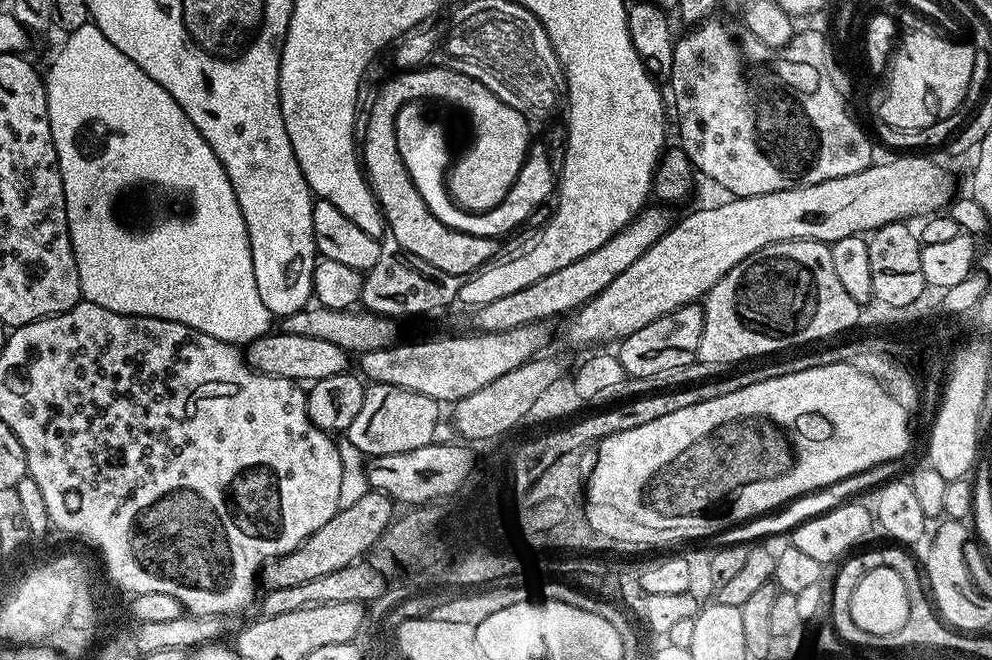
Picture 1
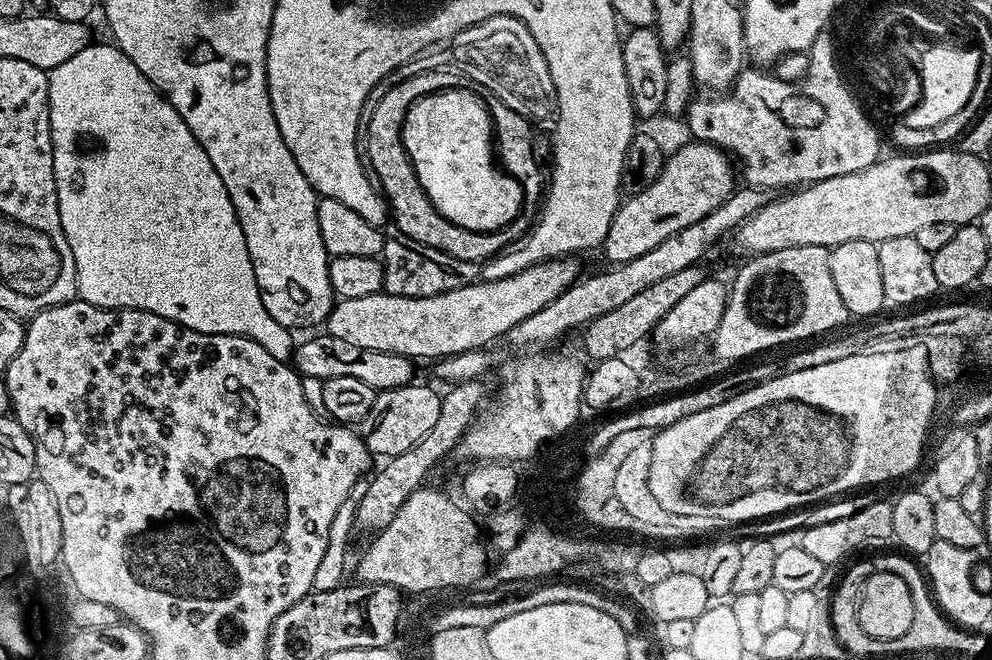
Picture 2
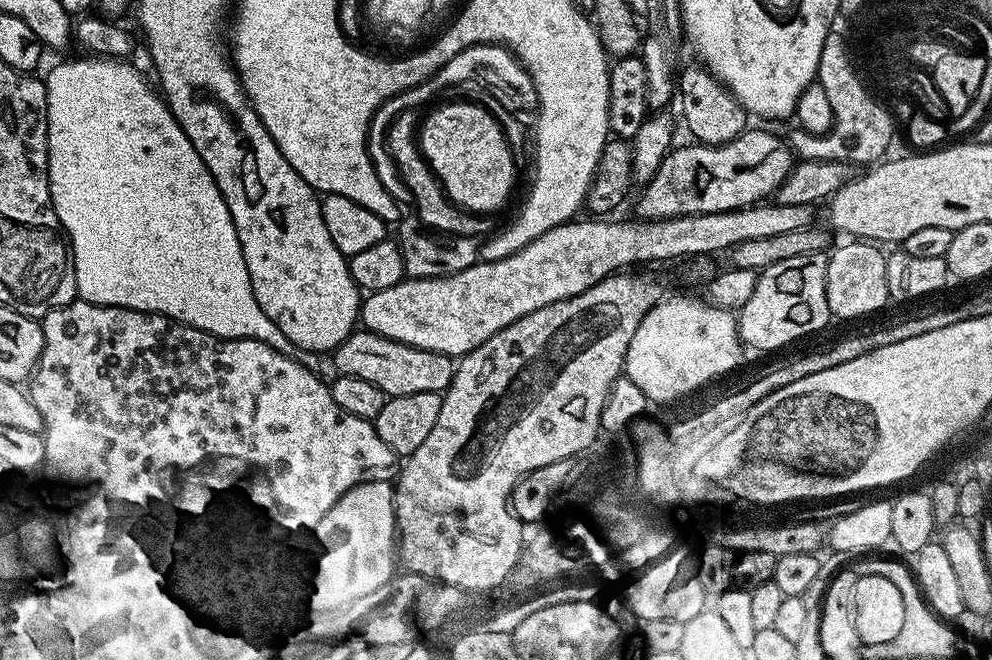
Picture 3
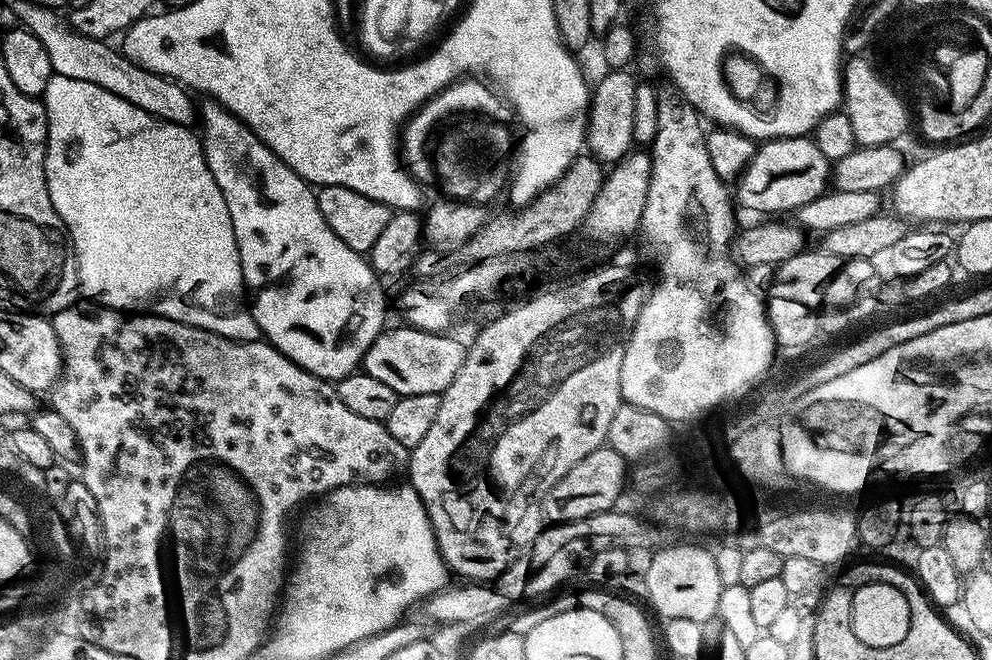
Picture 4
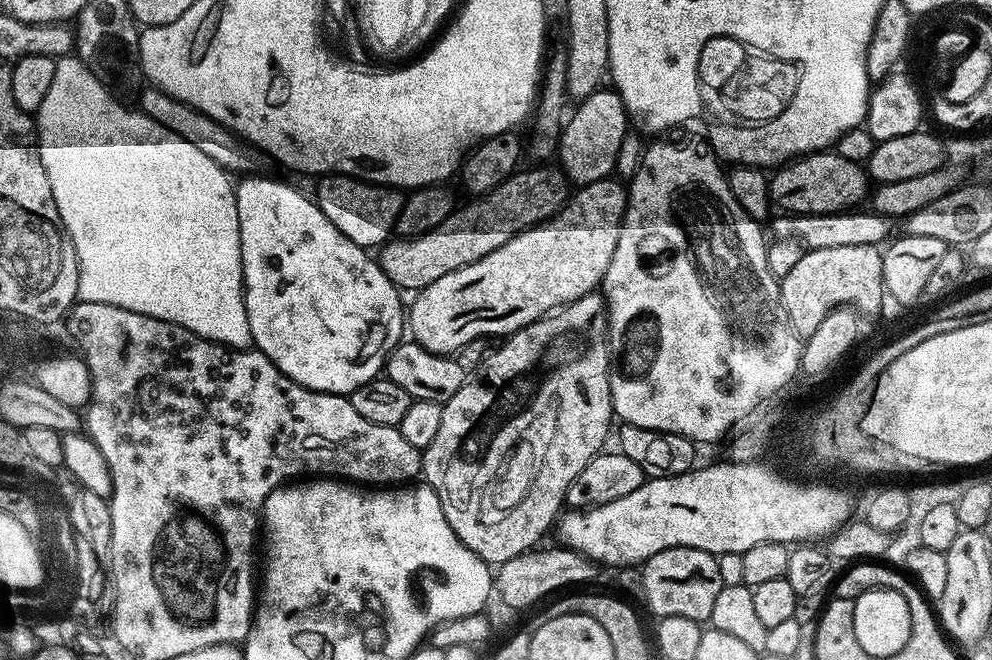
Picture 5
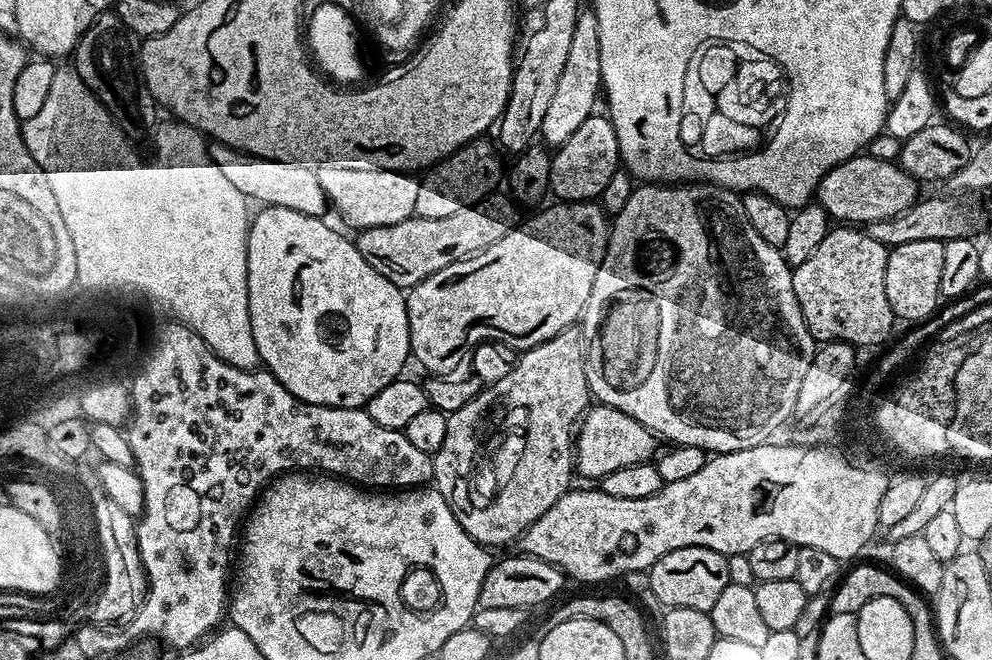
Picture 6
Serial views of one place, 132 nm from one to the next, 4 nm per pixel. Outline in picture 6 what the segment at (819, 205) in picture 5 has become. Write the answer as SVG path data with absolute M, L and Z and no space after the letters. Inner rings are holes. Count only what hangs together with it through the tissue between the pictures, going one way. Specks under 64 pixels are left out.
M861 154L841 160L838 166L827 169L818 189L818 202L833 221L848 226L867 226L894 218L906 211L918 199L918 182L896 162L882 162Z

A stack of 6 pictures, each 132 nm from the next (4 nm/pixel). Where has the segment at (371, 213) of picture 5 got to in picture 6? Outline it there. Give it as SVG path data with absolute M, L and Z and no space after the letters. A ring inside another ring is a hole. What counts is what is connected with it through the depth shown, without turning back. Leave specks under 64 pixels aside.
M324 162L316 168L318 183L326 194L331 211L337 212L352 230L373 228L374 226L394 226L394 222L406 222L416 215L414 202L418 198L419 179L410 172L394 170L354 170L339 162Z

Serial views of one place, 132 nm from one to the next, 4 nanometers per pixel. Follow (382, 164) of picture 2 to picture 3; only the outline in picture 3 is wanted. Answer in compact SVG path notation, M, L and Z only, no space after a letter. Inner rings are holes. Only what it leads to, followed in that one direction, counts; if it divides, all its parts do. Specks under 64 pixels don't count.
M405 108L397 116L393 116L391 124L388 125L388 153L392 155L396 163L395 173L399 183L401 185L404 183L408 187L408 192L412 195L413 202L416 203L414 215L423 222L426 228L431 228L432 231L441 234L480 238L483 237L483 232L491 233L493 228L490 221L492 220L487 215L475 215L463 210L444 192L439 178L420 151L418 125L421 120L421 113L417 109Z

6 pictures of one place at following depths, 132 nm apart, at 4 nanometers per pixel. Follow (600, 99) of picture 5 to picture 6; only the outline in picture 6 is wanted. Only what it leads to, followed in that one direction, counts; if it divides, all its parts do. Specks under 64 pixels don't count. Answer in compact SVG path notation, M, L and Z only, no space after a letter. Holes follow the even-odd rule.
M594 114L552 152L548 187L551 195L556 195L555 199L560 202L577 204L583 200L595 201L620 167L618 134L614 134L614 126L607 115Z

